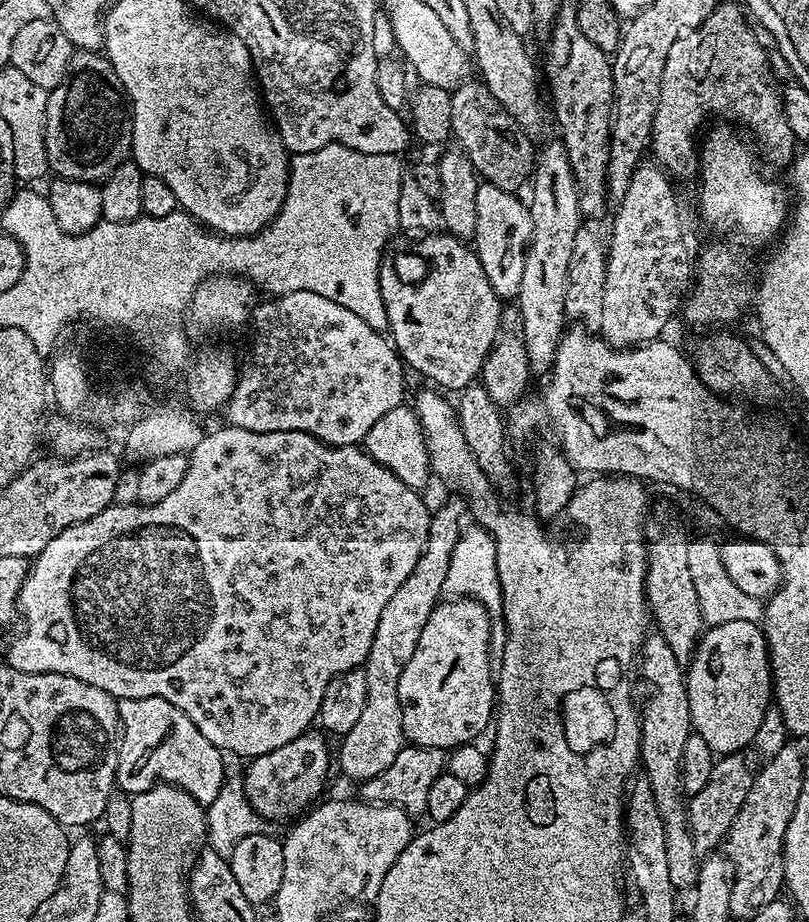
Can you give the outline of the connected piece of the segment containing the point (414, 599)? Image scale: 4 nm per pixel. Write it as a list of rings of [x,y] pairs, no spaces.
[[[456,500],[431,513],[428,541],[424,553],[420,555],[418,566],[414,566],[406,582],[402,582],[398,590],[394,590],[394,598],[386,602],[378,618],[378,630],[374,630],[368,659],[362,665],[366,678],[366,706],[362,706],[358,722],[354,722],[350,731],[343,733],[341,740],[344,741],[340,744],[340,768],[355,782],[363,782],[382,774],[382,770],[386,770],[386,766],[390,766],[390,762],[398,758],[401,748],[405,747],[406,729],[402,726],[400,716],[400,675],[418,646],[418,638],[430,614],[441,603],[440,592],[445,591],[450,558],[454,546],[460,541],[460,519],[464,516],[464,508],[459,504],[461,501]]]

